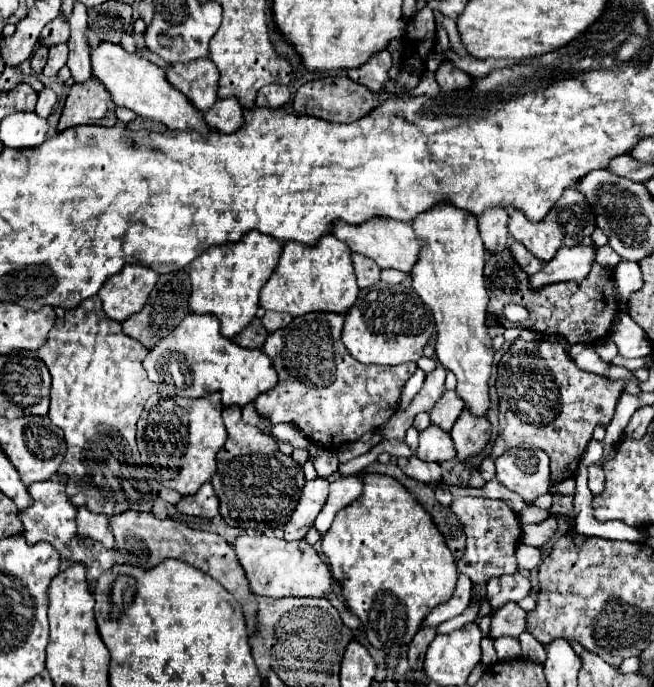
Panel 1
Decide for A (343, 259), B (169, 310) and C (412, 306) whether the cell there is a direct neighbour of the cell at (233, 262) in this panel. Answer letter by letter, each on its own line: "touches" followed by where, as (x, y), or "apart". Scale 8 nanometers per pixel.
A: touches (270, 275)
B: touches (190, 288)
C: apart

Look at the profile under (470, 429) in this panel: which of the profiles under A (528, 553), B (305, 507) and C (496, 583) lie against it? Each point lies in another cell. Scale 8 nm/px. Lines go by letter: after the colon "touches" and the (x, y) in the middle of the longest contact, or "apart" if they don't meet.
A: apart
B: apart
C: apart

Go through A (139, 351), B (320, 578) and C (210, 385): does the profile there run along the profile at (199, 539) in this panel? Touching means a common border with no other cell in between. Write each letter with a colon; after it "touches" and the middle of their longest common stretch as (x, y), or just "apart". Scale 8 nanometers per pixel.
A: touches (129, 509)
B: touches (244, 570)
C: apart

